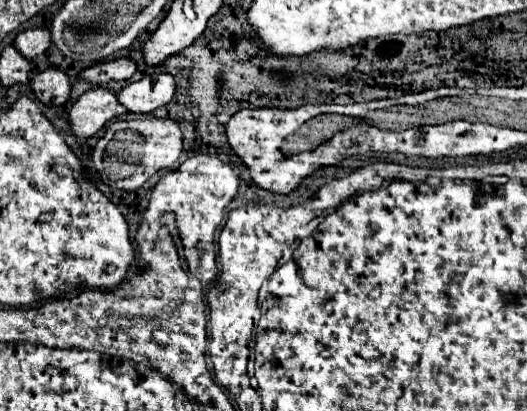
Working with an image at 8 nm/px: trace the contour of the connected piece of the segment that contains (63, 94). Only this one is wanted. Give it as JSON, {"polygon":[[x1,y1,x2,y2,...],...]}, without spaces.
{"polygon":[[47,68,31,78,35,96,49,106,61,106,71,96,71,78,61,68]]}

